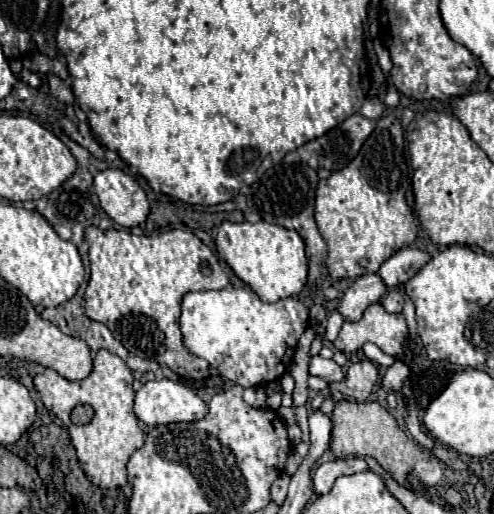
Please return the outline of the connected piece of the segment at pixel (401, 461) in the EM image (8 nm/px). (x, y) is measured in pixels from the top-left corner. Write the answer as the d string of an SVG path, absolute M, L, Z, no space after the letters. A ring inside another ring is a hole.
M341 400L335 404L335 410L331 414L331 422L333 422L333 432L331 432L331 450L337 458L347 458L347 456L371 456L375 458L381 468L395 478L401 486L421 492L419 486L423 488L431 488L431 486L453 486L453 488L461 488L463 484L459 482L457 470L445 466L437 456L433 456L429 450L417 446L413 440L409 440L409 436L399 428L397 420L387 412L387 408L383 408L379 402L347 402ZM423 460L429 468L429 478L427 482L423 480ZM435 464L439 464L439 478L433 484L433 474L431 470L435 468ZM447 468L451 470L447 474Z

